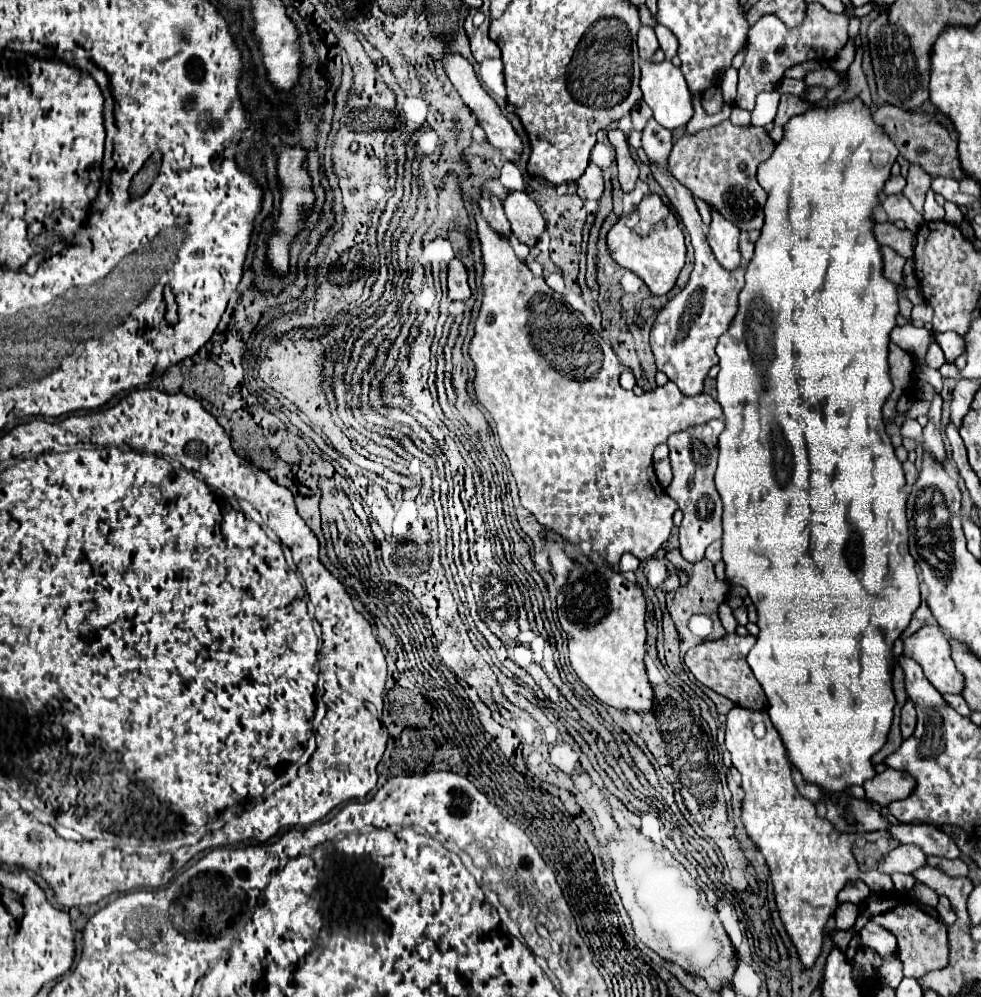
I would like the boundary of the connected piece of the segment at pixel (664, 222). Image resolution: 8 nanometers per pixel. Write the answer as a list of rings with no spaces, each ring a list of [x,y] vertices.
[[[658,194],[644,196],[634,210],[622,214],[620,220],[610,228],[606,244],[612,260],[640,276],[654,296],[662,296],[672,290],[686,260],[684,234],[680,230],[678,218]]]

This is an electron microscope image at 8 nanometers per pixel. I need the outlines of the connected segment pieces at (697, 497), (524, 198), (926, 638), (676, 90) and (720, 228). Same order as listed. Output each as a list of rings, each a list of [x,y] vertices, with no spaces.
[[[710,420],[702,426],[692,426],[680,434],[668,438],[670,464],[672,464],[672,482],[666,488],[666,494],[678,504],[684,518],[680,528],[680,552],[684,560],[698,562],[704,558],[704,550],[722,536],[722,500],[714,486],[716,458],[718,458],[718,436],[724,430],[722,420]]]
[[[512,190],[508,196],[502,200],[506,218],[510,222],[510,232],[524,244],[534,246],[540,234],[544,232],[544,218],[538,208],[538,204],[526,194]]]
[[[922,626],[904,640],[904,654],[916,660],[940,694],[958,694],[964,680],[950,658],[950,644],[940,626]]]
[[[644,60],[642,66],[642,76],[640,76],[640,90],[644,94],[644,102],[650,106],[650,110],[654,112],[654,120],[660,122],[664,128],[668,130],[676,130],[680,126],[684,126],[694,110],[692,110],[692,100],[690,100],[690,90],[686,86],[686,80],[680,72],[678,66],[674,66],[670,60],[662,60],[662,62],[652,62],[652,60]]]
[[[712,208],[708,244],[710,244],[716,260],[720,262],[720,266],[726,270],[734,270],[742,260],[738,240],[740,240],[740,228],[736,224],[732,224],[730,220],[726,220],[718,210]]]

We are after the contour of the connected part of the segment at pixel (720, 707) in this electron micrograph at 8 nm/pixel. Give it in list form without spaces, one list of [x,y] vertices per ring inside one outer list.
[[[702,686],[702,690],[704,690],[704,694],[716,704],[716,710],[718,710],[718,714],[720,716],[726,716],[732,708],[734,708],[734,704],[730,702],[730,700],[726,700],[724,696],[720,696],[720,694],[716,694],[716,692],[712,692],[712,690],[708,690],[706,686]]]

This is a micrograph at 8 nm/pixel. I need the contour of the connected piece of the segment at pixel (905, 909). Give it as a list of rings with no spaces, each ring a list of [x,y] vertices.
[[[898,902],[888,912],[870,916],[870,920],[884,926],[888,932],[892,932],[896,936],[896,940],[898,940],[898,960],[904,966],[904,976],[922,978],[924,974],[928,974],[932,970],[942,970],[948,964],[946,924],[940,922],[940,920],[934,920],[916,902]]]

